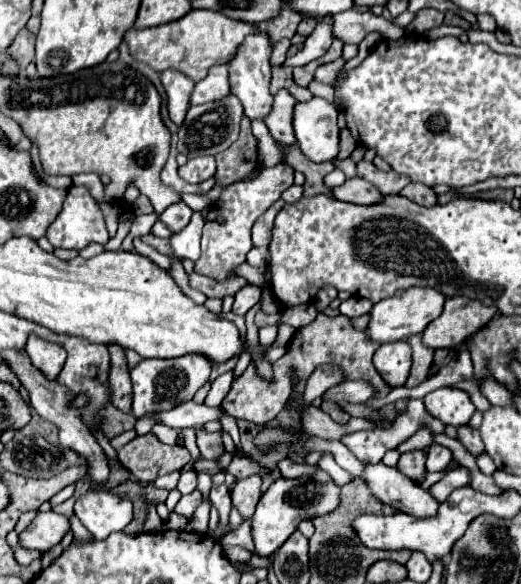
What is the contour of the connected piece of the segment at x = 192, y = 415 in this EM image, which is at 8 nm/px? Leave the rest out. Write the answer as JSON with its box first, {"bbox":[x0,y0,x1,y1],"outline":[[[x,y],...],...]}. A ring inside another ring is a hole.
{"bbox":[157,402,225,430],"outline":[[[187,402],[175,410],[169,410],[169,412],[159,412],[157,414],[157,420],[175,428],[175,430],[181,430],[181,428],[187,428],[187,426],[201,426],[205,422],[211,422],[211,420],[221,420],[225,416],[225,410],[221,406],[217,408],[211,408],[211,406],[205,406],[205,404],[197,404],[197,402]]]}

